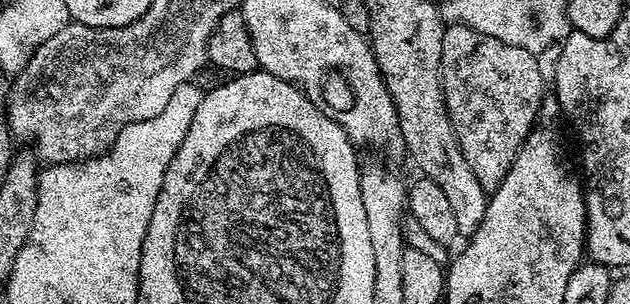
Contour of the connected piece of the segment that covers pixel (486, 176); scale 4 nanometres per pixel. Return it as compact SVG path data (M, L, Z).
M448 24L441 38L441 86L445 94L445 106L469 162L469 170L477 177L477 182L489 193L501 186L505 174L511 172L513 162L527 140L527 135L536 127L543 111L543 72L539 69L540 57L521 46L509 46L489 34L481 34L464 24Z

